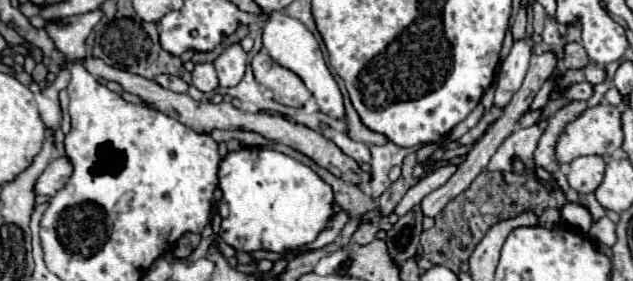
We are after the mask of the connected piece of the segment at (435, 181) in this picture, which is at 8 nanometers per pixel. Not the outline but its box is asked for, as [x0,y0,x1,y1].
[394,165,456,215]

